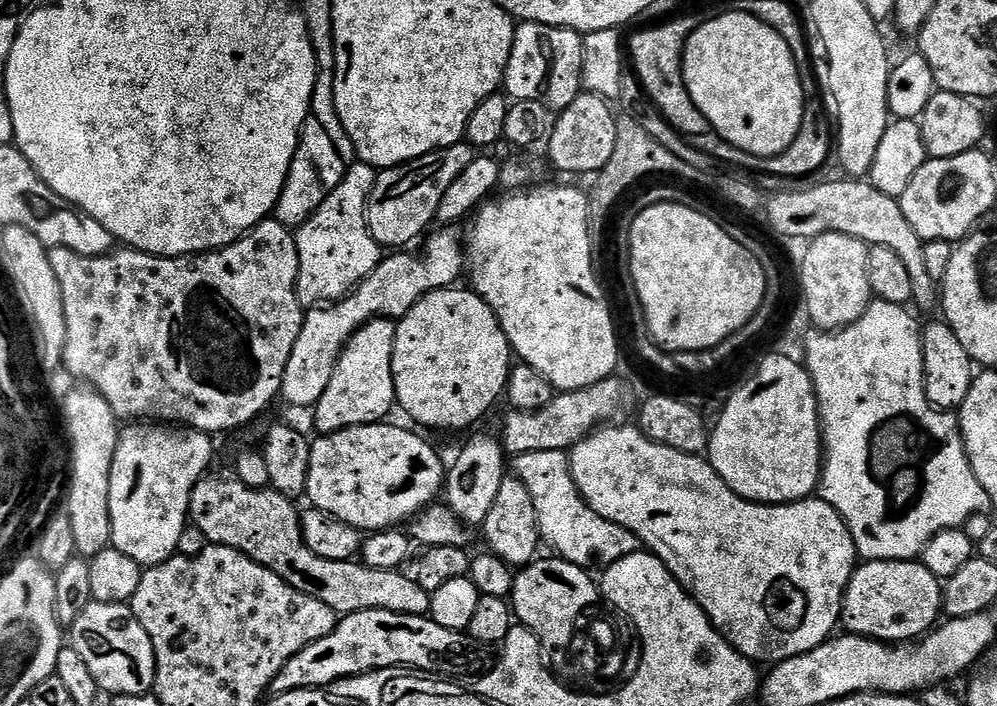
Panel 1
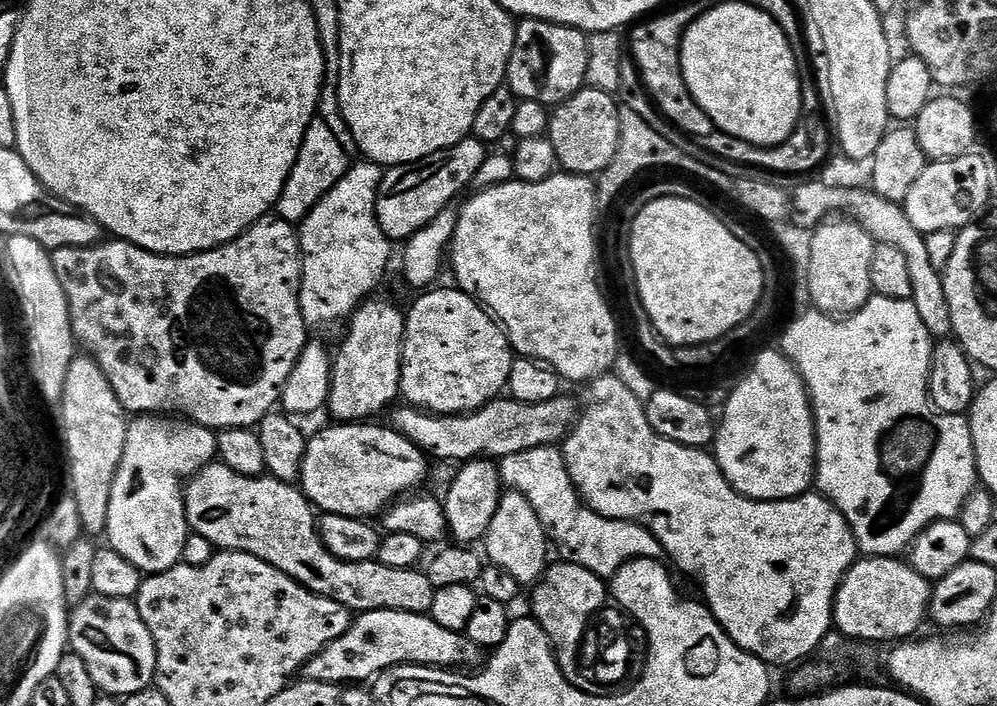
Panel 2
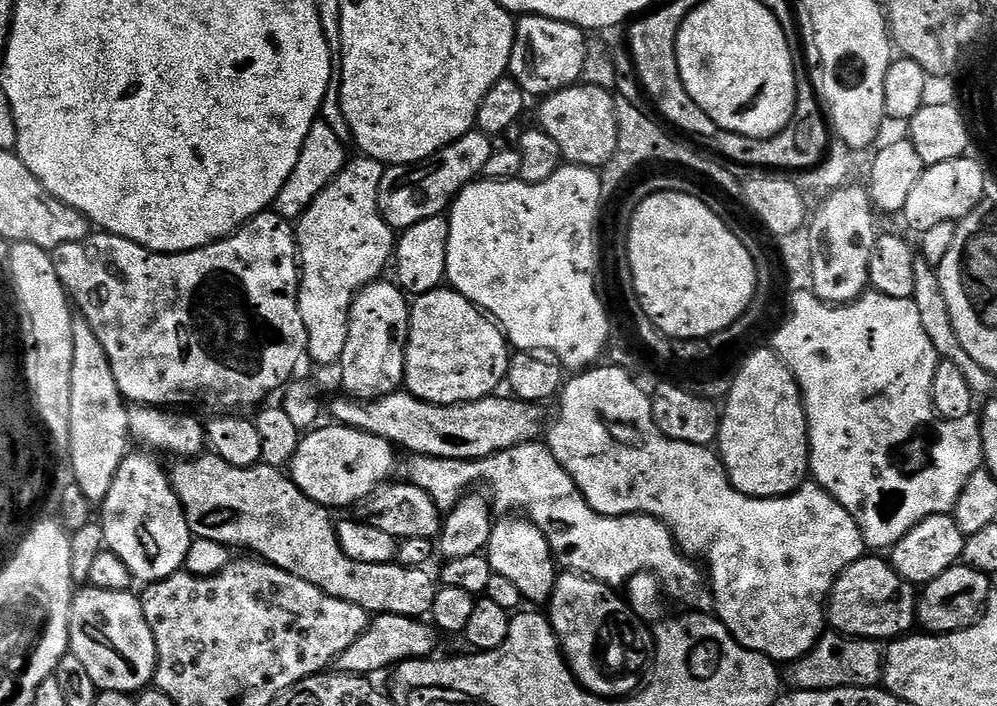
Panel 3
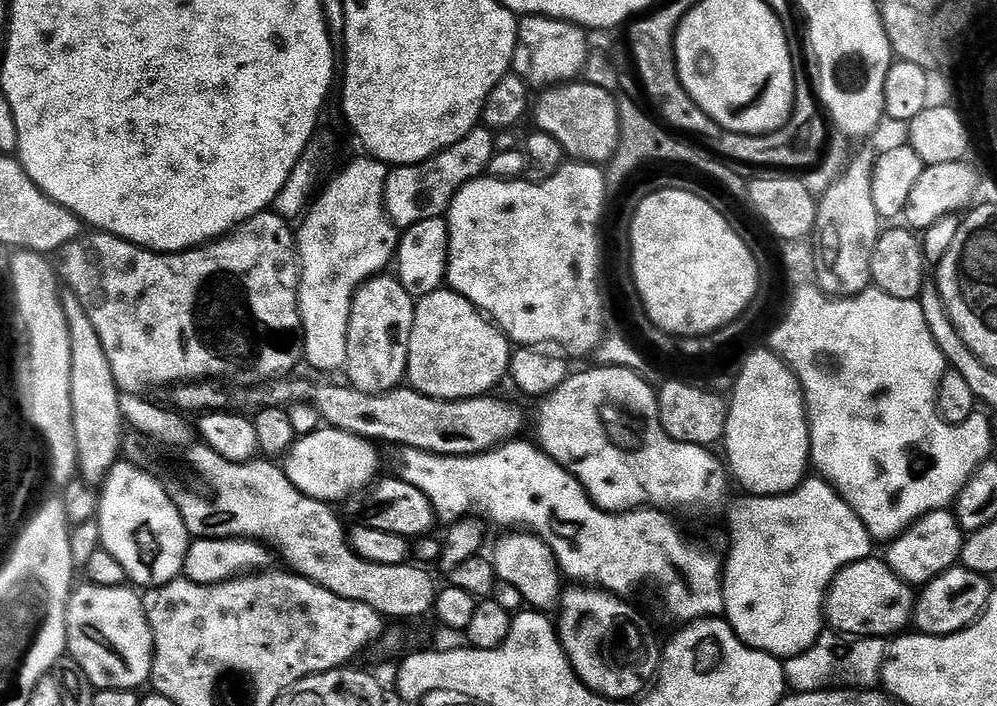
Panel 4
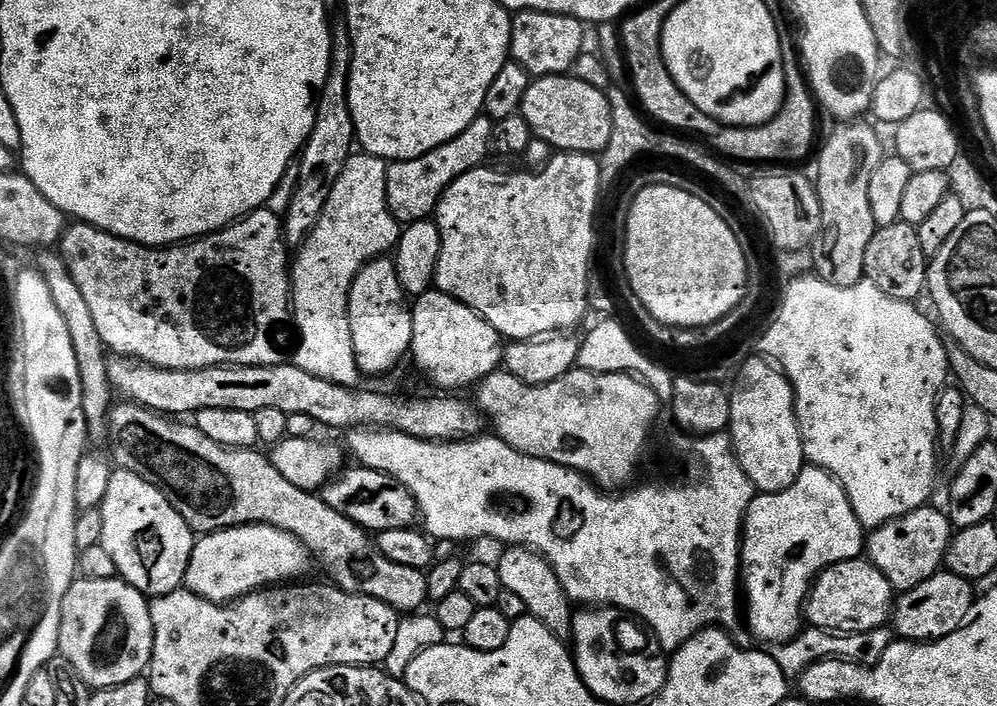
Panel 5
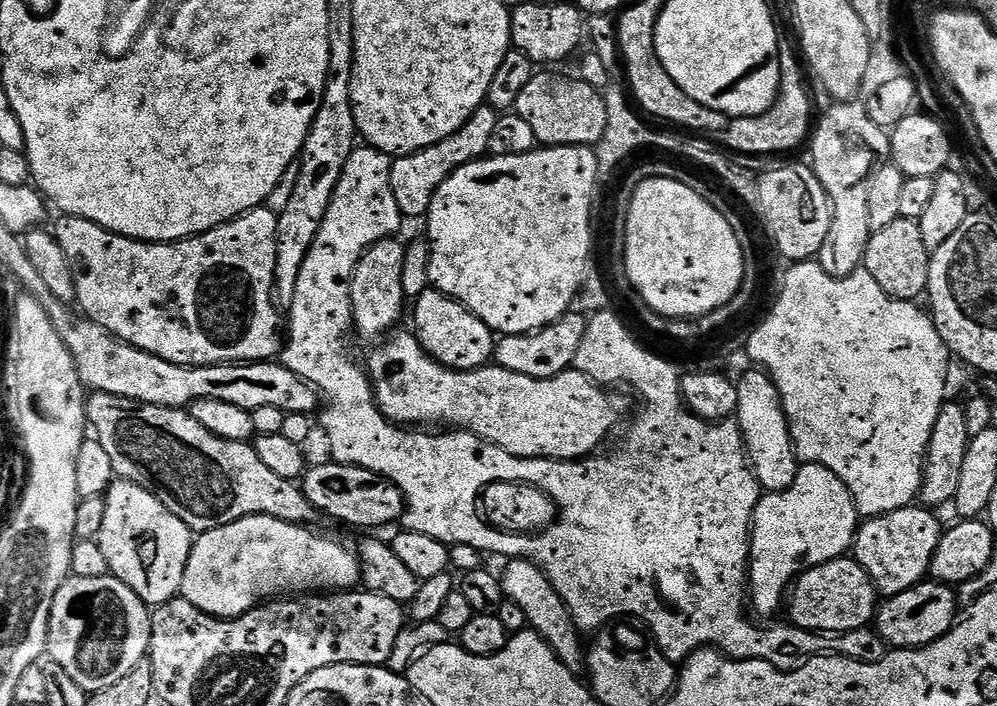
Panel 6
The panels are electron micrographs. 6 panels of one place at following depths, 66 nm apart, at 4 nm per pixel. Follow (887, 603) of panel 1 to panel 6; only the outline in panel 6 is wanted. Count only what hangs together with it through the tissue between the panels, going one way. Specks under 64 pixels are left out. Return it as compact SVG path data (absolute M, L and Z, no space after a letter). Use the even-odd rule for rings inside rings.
M841 558L801 572L790 589L790 603L787 608L792 615L791 623L797 628L819 633L853 632L859 628L867 628L875 621L878 593L870 574L862 570L856 559Z

